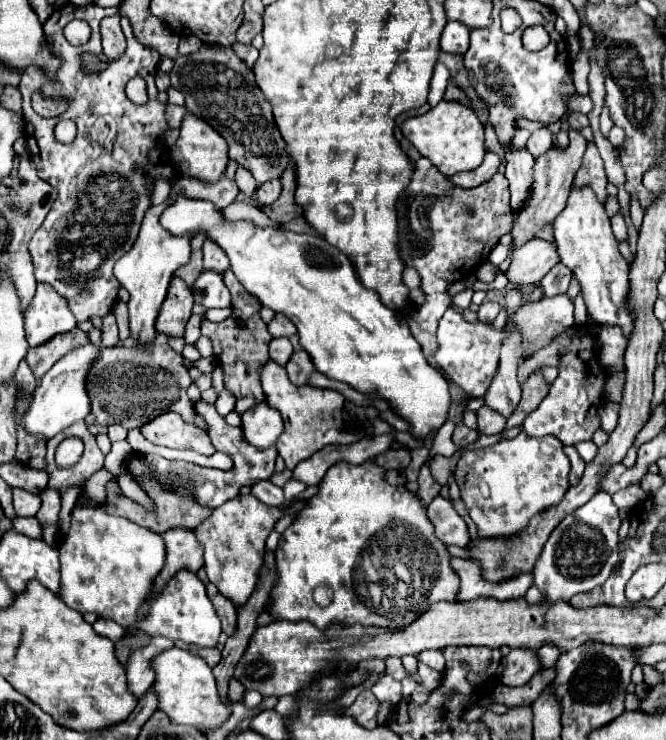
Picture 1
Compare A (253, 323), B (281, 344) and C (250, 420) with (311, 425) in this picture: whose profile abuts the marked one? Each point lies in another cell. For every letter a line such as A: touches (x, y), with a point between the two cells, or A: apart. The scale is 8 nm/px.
A: touches (260, 380)
B: touches (276, 362)
C: touches (281, 417)

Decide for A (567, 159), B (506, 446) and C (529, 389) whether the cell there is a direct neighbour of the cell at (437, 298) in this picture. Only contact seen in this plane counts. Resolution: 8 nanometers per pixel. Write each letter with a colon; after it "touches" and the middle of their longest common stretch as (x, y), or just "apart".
A: touches (513, 223)
B: apart
C: apart

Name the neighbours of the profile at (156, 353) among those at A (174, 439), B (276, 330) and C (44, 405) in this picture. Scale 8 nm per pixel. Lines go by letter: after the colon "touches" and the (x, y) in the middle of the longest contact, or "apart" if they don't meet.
A: touches (178, 414)
B: apart
C: touches (103, 348)

